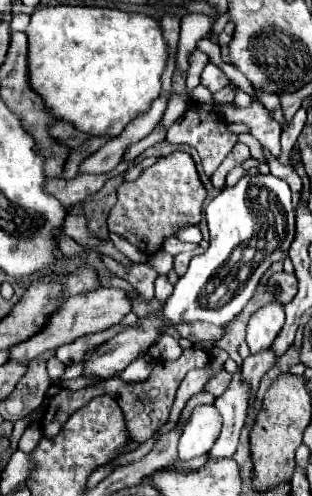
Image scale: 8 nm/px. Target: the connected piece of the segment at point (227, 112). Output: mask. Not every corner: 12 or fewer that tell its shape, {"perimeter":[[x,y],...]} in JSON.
{"perimeter":[[261,102],[249,108],[221,104],[225,120],[247,124],[279,158],[281,126]]}

